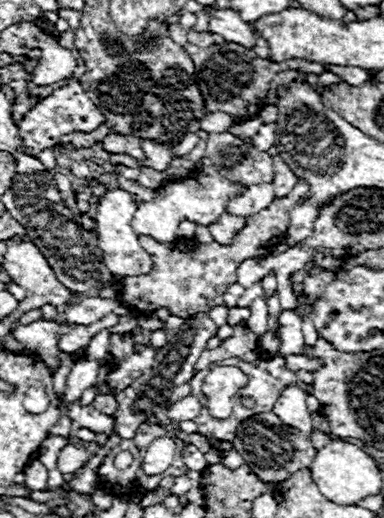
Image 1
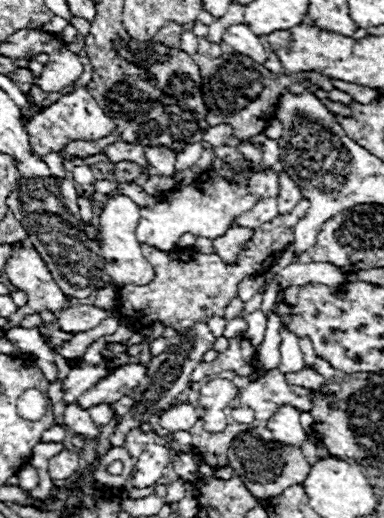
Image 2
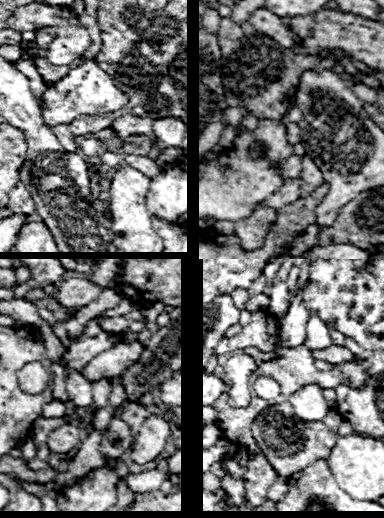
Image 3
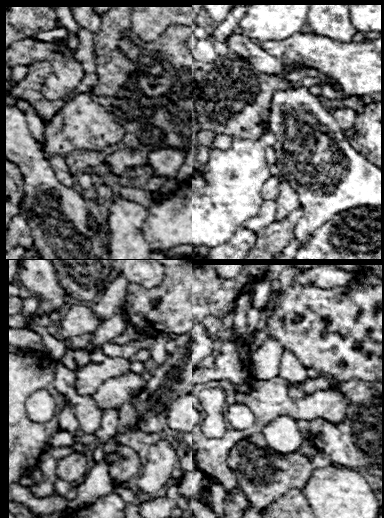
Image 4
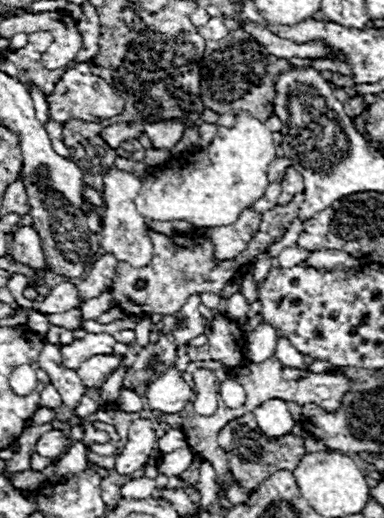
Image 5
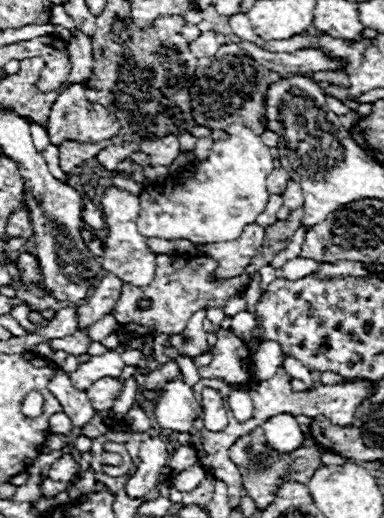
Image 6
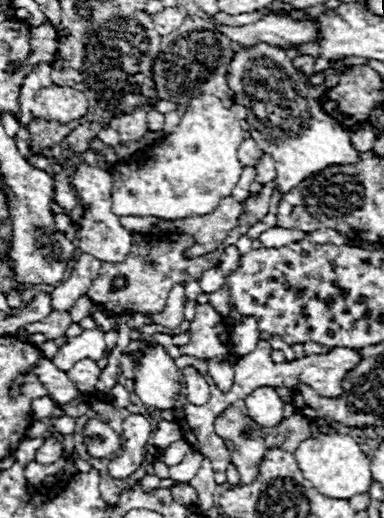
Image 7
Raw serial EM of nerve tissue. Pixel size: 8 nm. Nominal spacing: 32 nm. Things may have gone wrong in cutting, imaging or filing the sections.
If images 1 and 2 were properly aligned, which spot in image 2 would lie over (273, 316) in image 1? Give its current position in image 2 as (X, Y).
(271, 330)

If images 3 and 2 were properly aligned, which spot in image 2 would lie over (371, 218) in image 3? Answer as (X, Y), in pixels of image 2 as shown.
(350, 235)

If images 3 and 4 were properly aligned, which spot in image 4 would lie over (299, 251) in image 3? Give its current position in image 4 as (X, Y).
(277, 274)

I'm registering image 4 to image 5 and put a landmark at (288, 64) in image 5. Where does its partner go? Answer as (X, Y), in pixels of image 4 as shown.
(278, 81)

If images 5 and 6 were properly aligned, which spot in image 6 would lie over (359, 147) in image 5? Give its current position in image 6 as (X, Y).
(356, 157)

